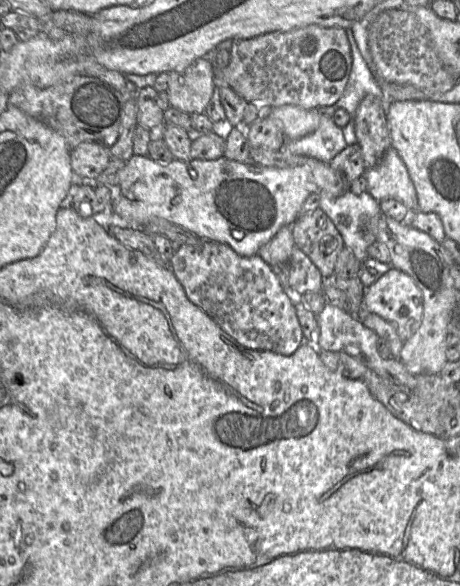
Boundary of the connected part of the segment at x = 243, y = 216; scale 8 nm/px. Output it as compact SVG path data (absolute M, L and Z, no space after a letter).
M133 155L127 162L124 169L120 172L120 182L117 187L111 188L111 199L114 197L114 211L122 219L131 224L131 229L142 228L151 218L160 218L167 220L168 222L180 226L200 239L209 239L218 243L223 243L230 246L237 254L244 257L255 255L258 250L268 243L276 233L283 227L289 224L293 224L296 218L299 216L299 212L302 204L307 197L318 191L318 187L315 184L311 173L303 166L296 166L290 168L277 168L258 165L255 163L243 163L234 160L220 157L216 160L200 160L192 159L188 161L181 161L174 159L167 165L161 165L156 163L148 156Z

